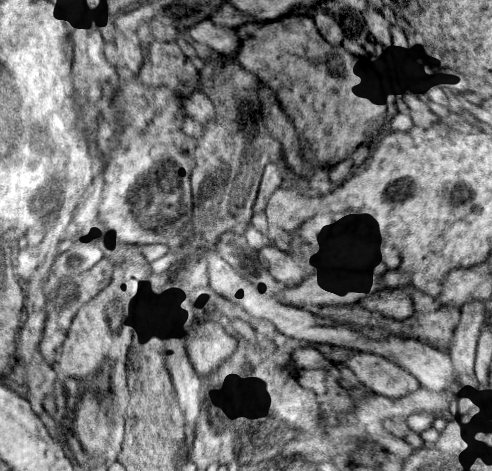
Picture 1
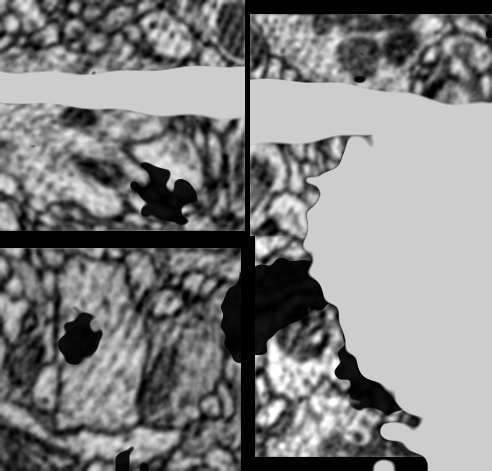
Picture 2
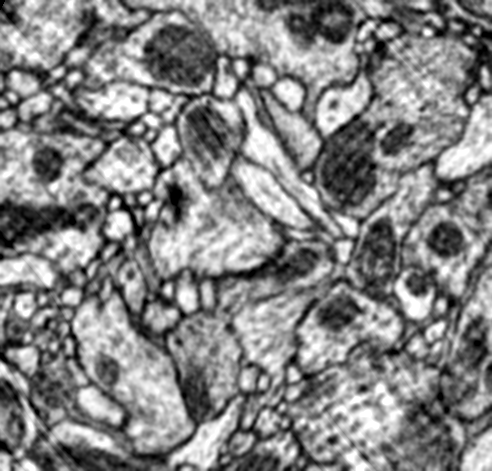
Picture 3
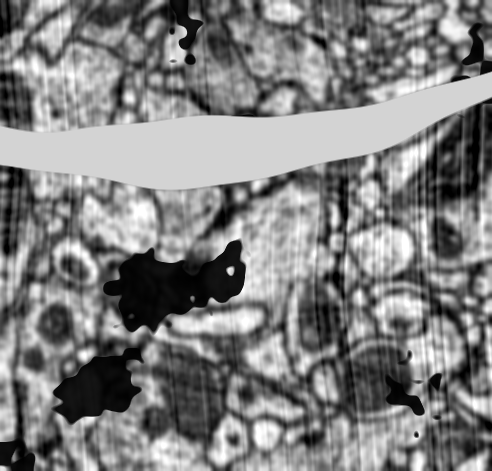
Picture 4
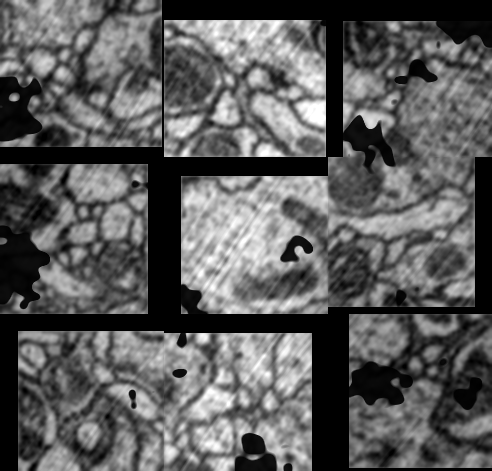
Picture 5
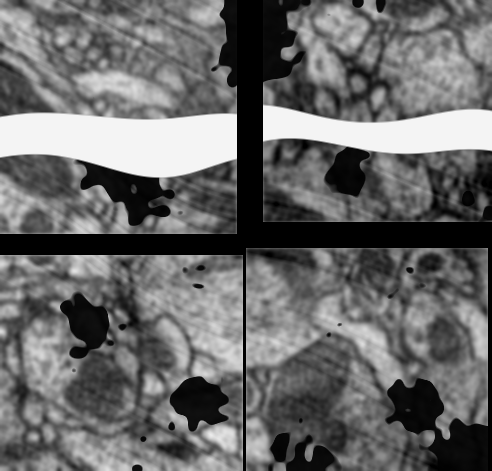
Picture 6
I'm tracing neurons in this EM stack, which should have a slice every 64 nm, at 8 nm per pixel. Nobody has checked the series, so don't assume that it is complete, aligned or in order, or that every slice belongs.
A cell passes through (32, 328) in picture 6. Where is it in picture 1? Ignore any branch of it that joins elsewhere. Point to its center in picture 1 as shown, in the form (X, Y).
(383, 378)

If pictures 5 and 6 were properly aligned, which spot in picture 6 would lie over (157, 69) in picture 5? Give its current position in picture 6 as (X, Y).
(91, 360)

